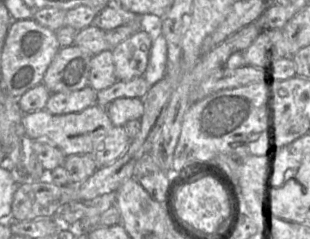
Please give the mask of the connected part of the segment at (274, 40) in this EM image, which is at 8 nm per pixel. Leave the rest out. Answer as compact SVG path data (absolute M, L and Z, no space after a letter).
M281 29L264 30L241 53L245 65L264 69L287 56L287 42Z

